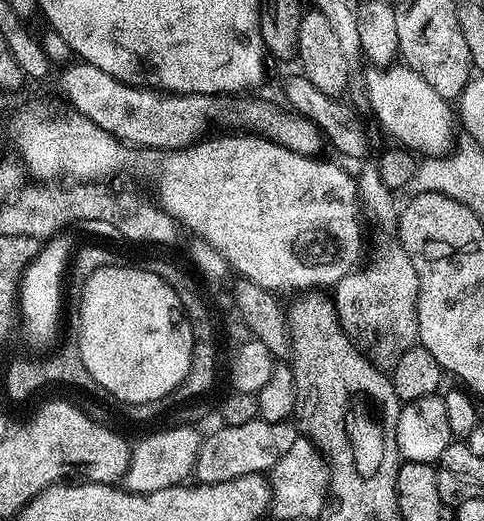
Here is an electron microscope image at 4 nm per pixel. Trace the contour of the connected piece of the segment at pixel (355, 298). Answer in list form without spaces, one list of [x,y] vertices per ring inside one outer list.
[[[371,163],[362,171],[361,177],[356,178],[357,195],[359,198],[359,209],[364,220],[373,228],[373,250],[368,250],[367,260],[360,267],[347,274],[342,281],[335,286],[335,304],[337,306],[337,317],[341,320],[341,326],[345,333],[352,339],[354,345],[360,349],[361,354],[372,365],[386,371],[393,371],[403,353],[418,344],[417,336],[417,288],[419,279],[415,275],[415,267],[407,255],[407,251],[401,246],[401,240],[397,238],[397,218],[399,216],[399,205],[393,202],[394,190],[383,183],[380,171],[376,164]]]

